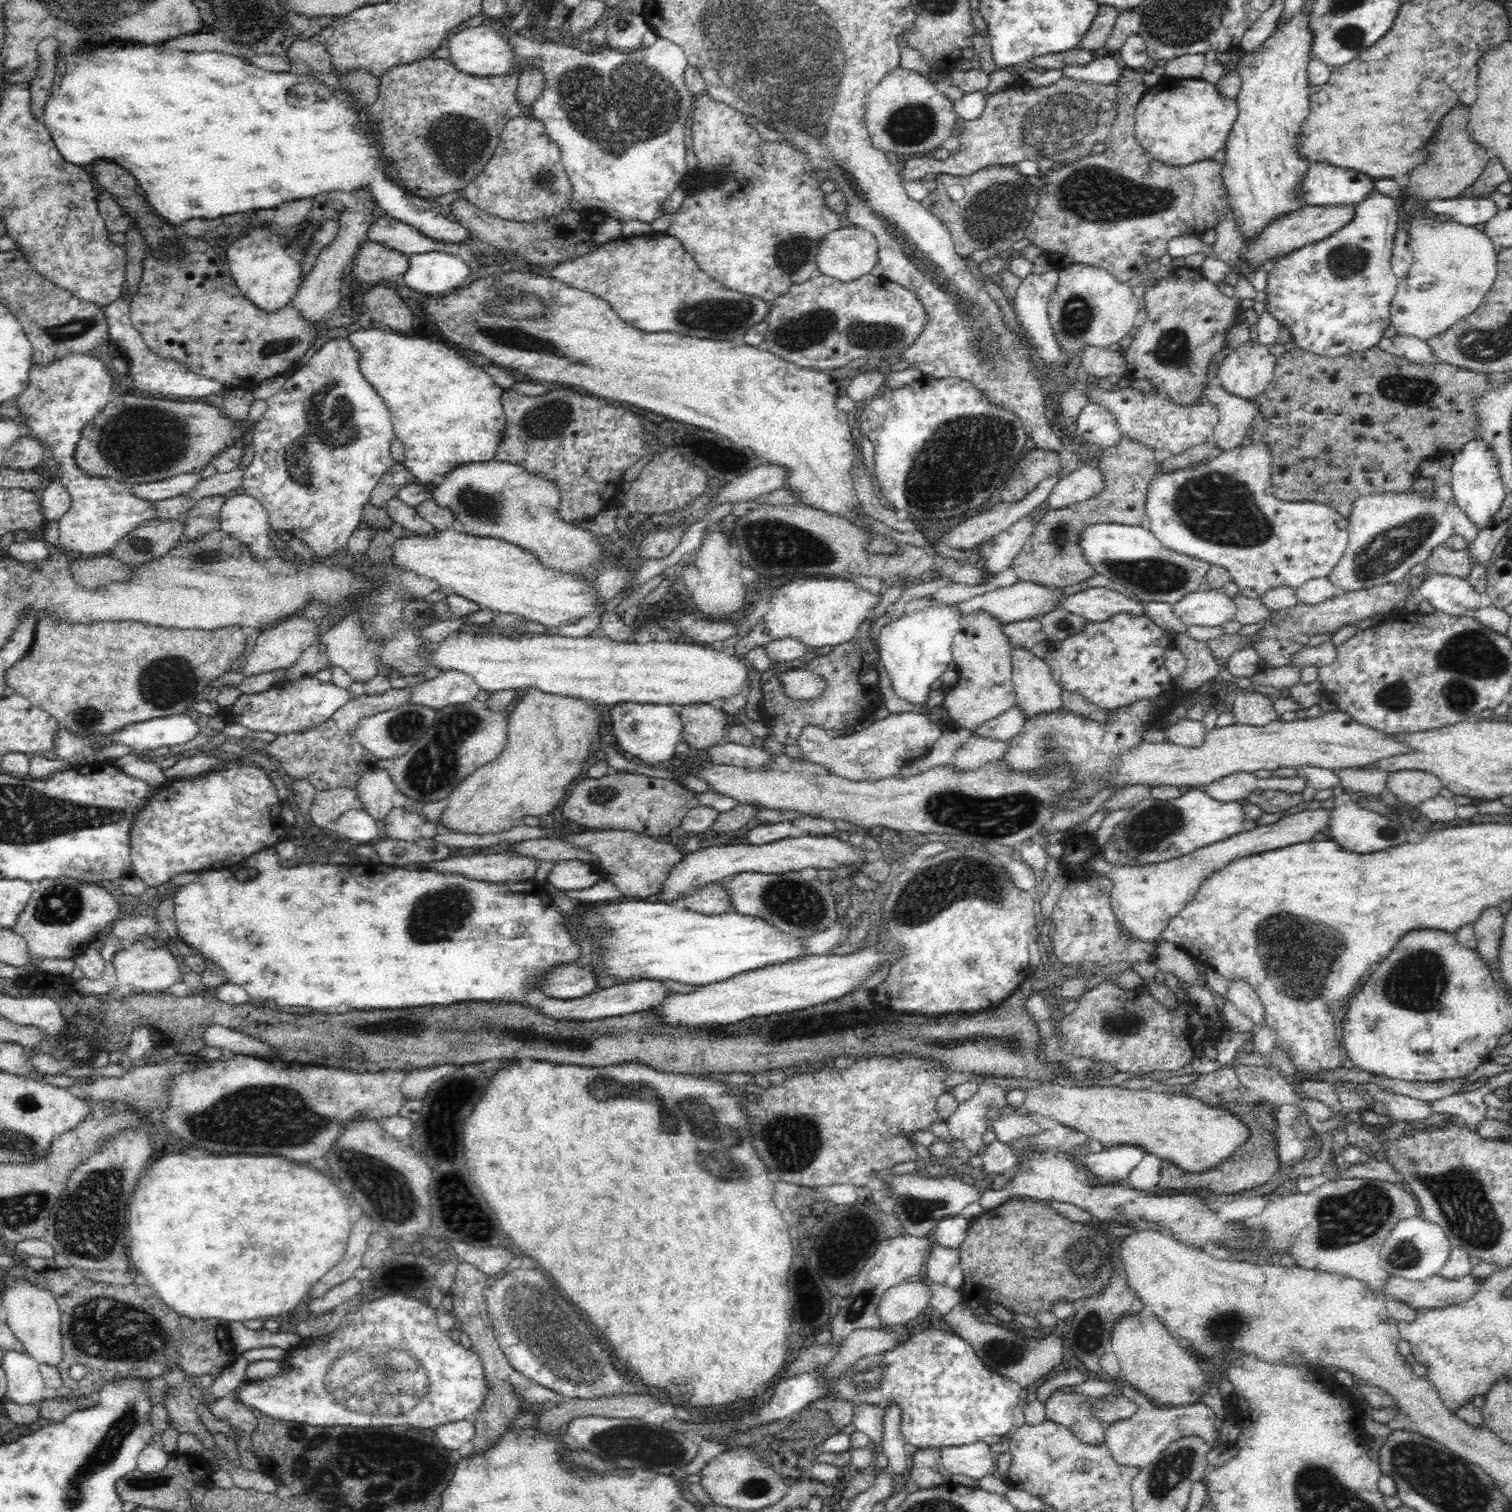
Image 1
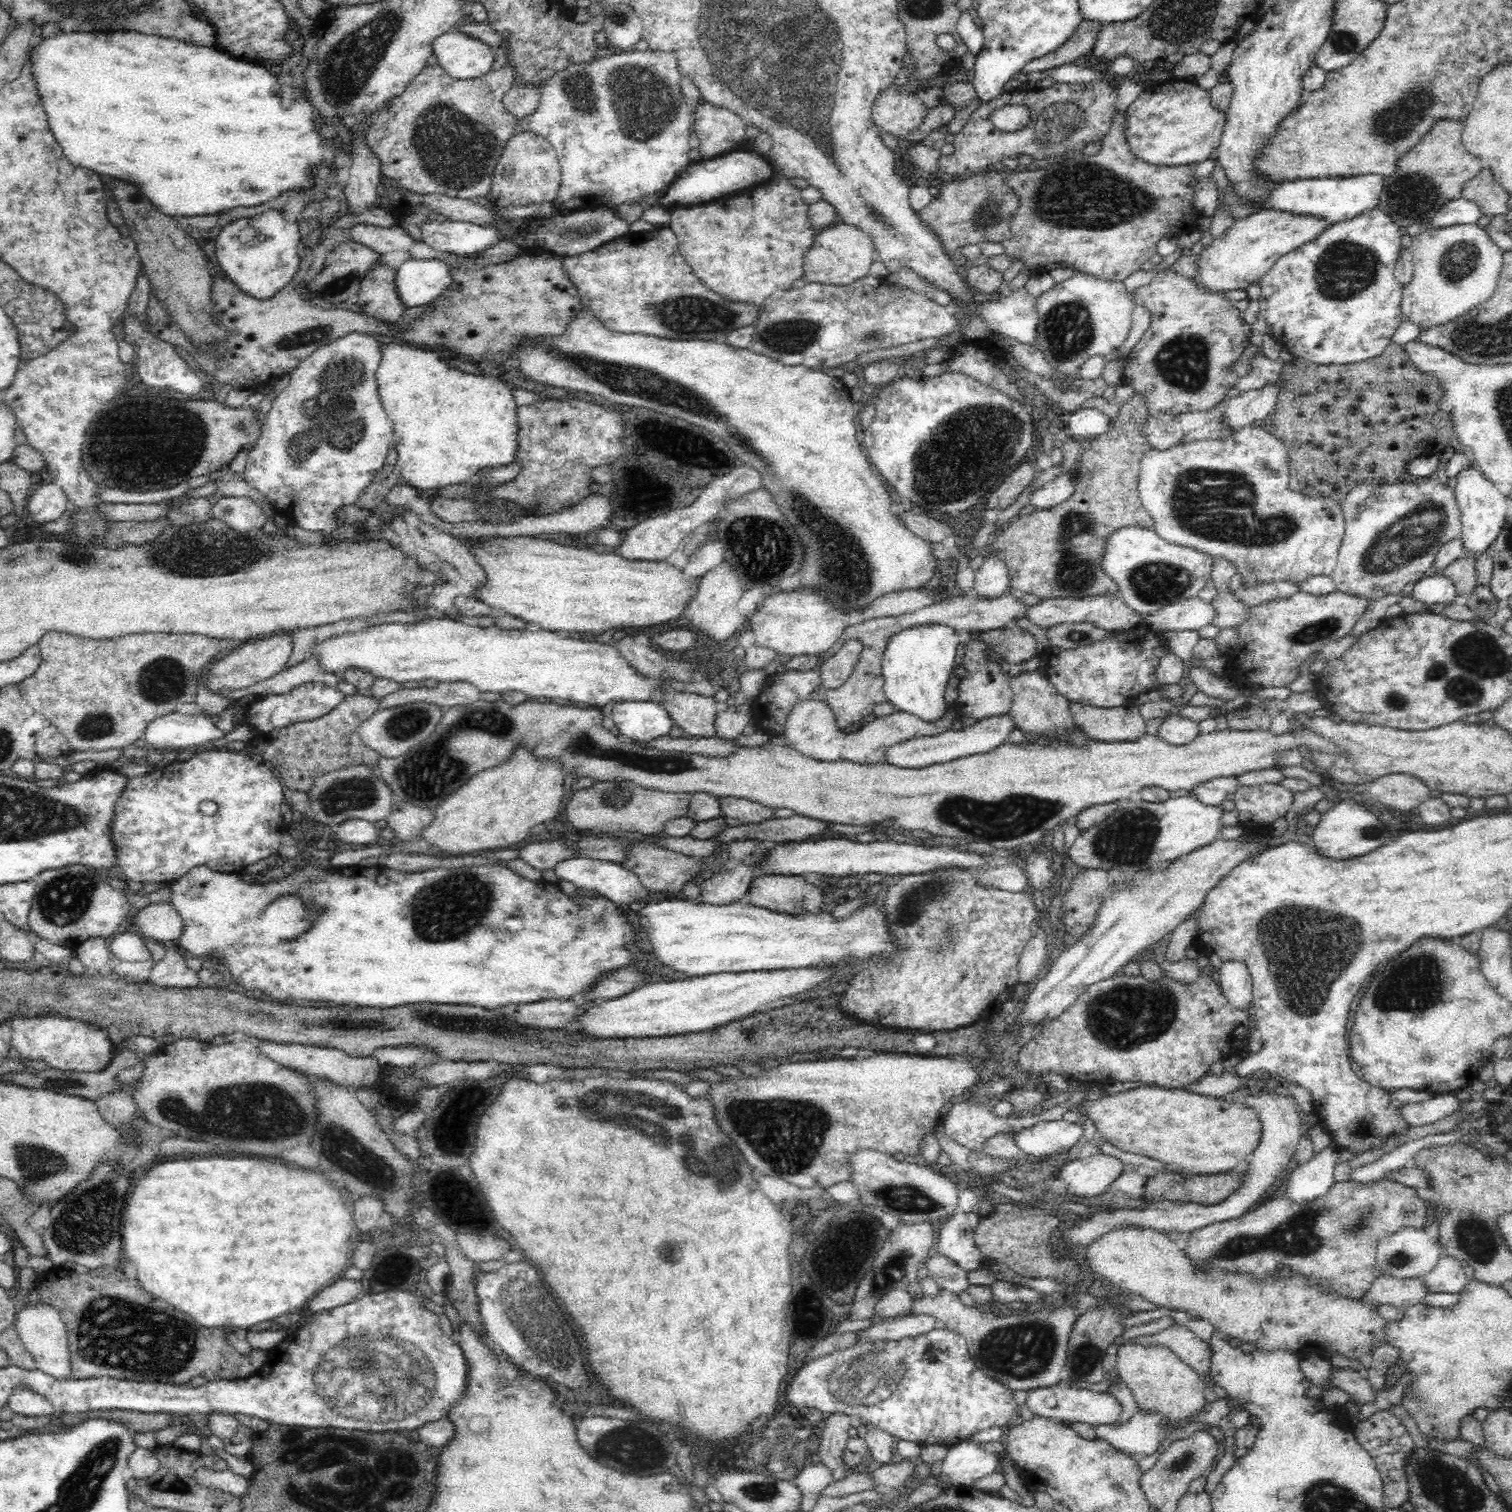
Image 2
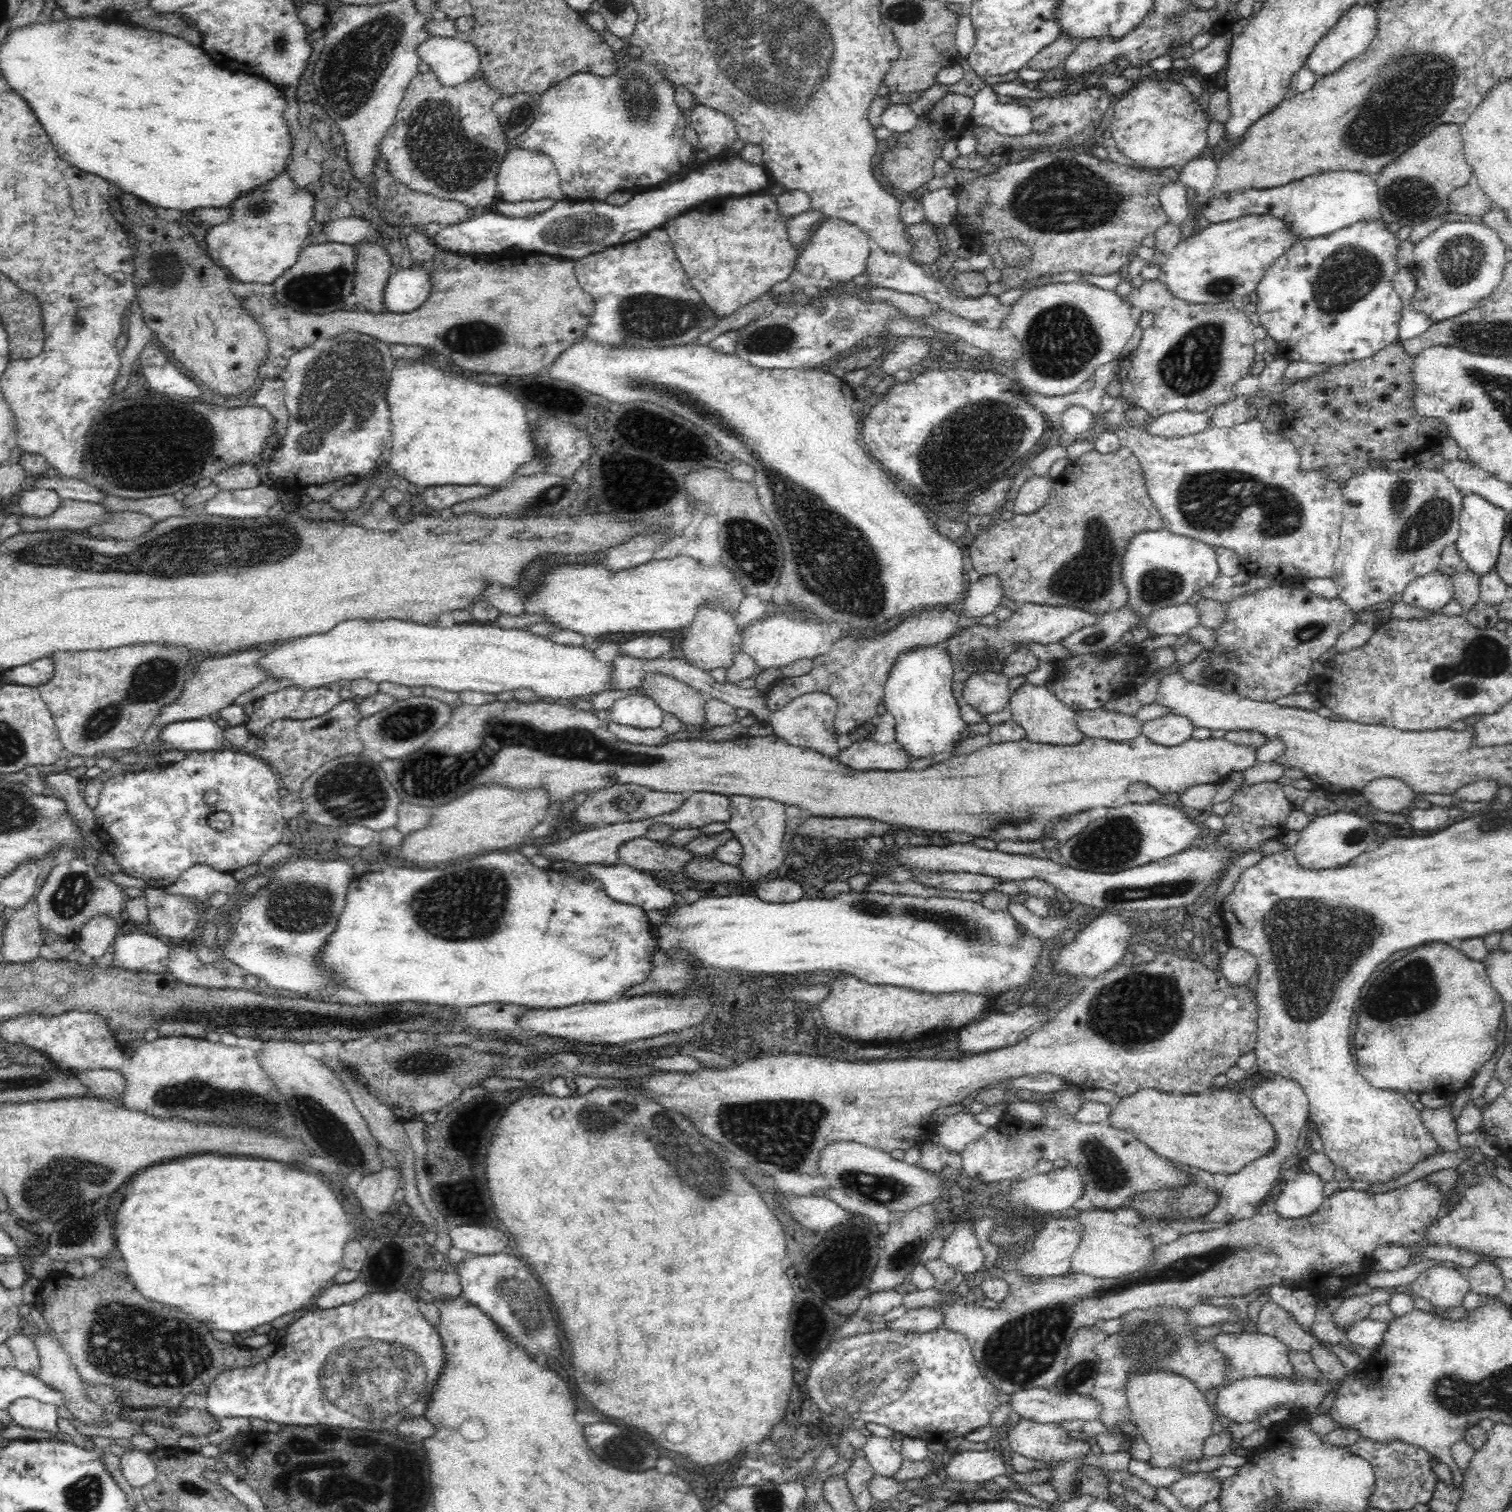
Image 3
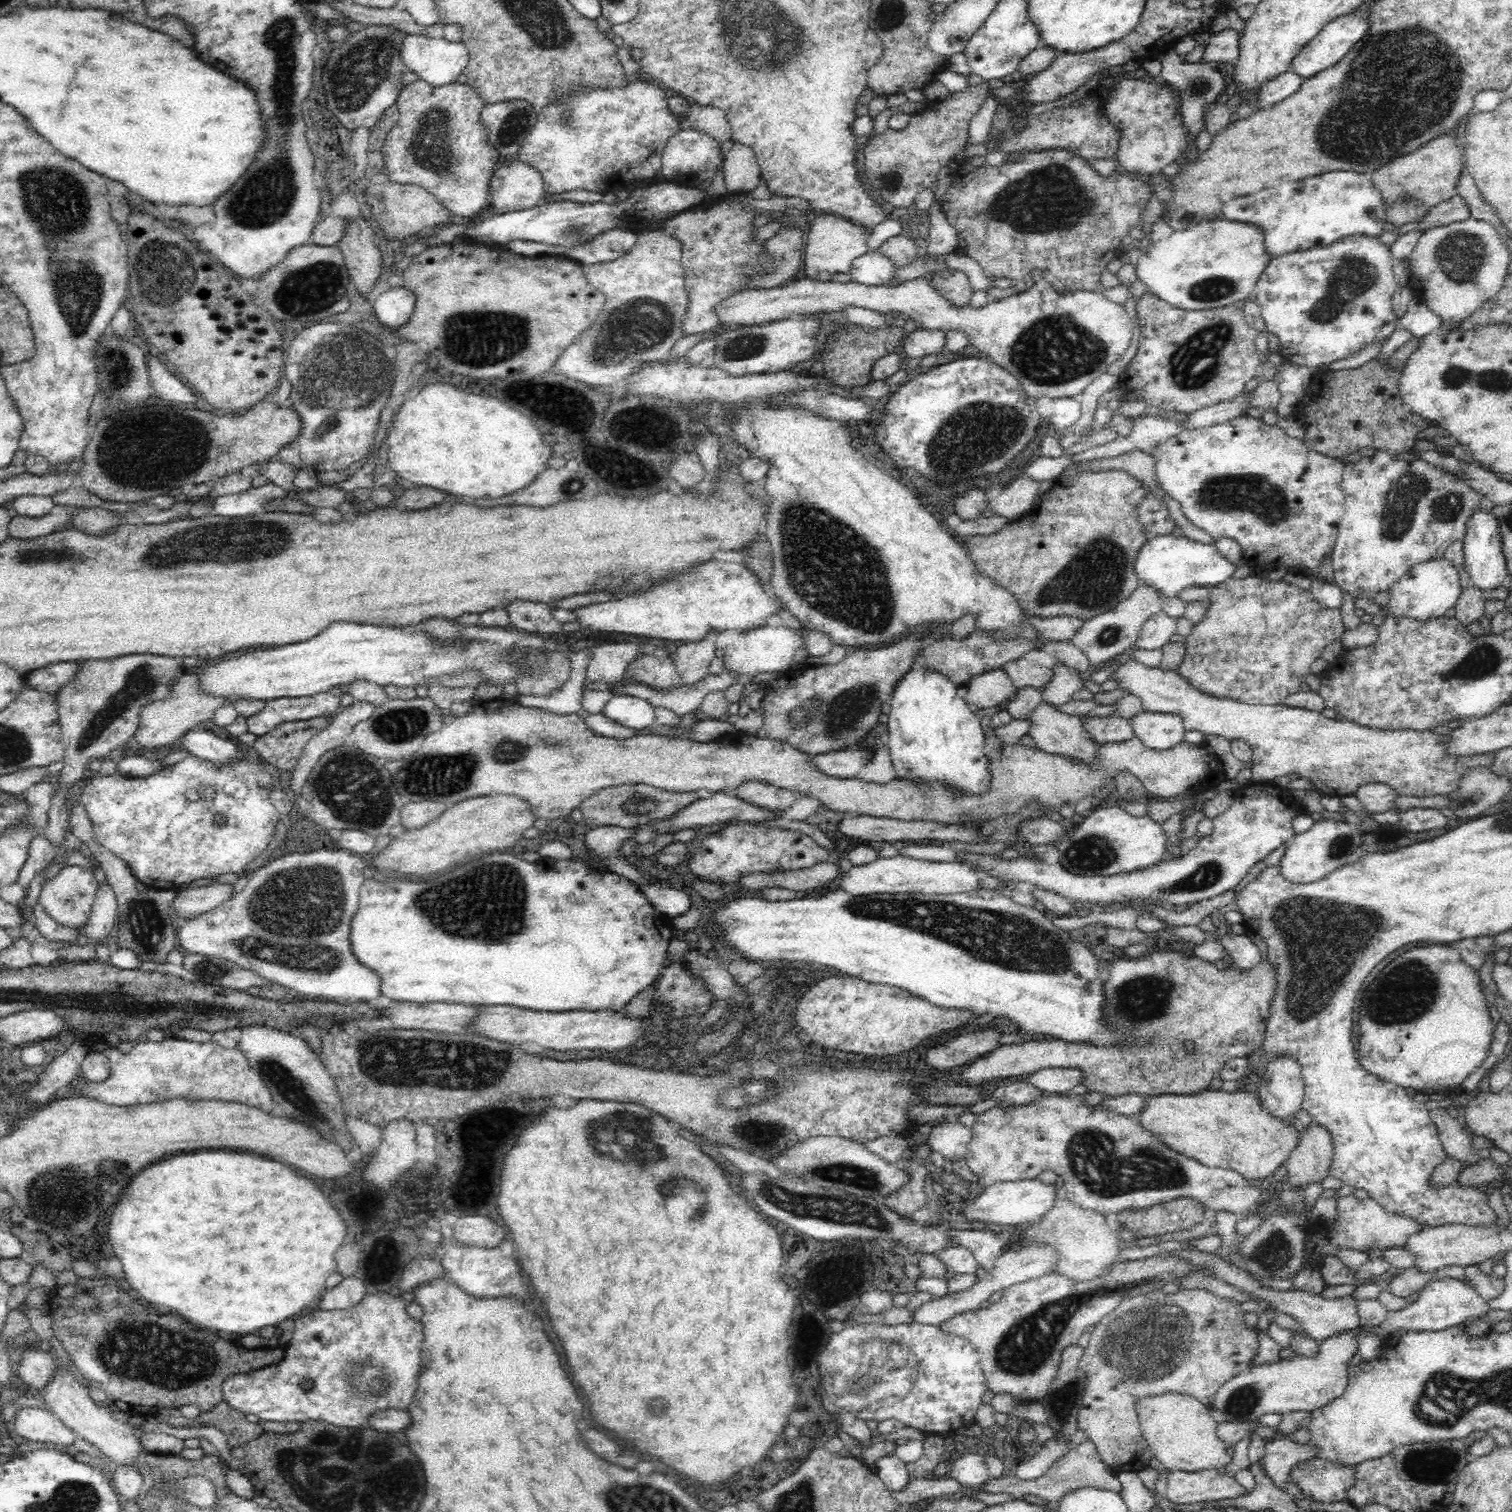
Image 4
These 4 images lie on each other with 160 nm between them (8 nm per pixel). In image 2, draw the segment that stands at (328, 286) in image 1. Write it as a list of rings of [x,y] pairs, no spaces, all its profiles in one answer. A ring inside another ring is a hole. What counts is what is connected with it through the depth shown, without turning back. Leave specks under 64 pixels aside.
[[[354,134],[354,150],[352,150],[352,166],[350,177],[347,178],[348,186],[344,190],[348,212],[346,215],[362,214],[374,208],[377,202],[377,189],[380,186],[381,163],[366,146],[364,136]]]

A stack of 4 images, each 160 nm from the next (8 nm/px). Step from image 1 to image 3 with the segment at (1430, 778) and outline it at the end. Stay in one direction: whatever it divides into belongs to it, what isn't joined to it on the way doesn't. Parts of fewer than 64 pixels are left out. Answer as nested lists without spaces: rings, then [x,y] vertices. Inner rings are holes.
[[[1391,777],[1372,780],[1361,792],[1375,808],[1384,812],[1404,810],[1418,795],[1405,782]]]

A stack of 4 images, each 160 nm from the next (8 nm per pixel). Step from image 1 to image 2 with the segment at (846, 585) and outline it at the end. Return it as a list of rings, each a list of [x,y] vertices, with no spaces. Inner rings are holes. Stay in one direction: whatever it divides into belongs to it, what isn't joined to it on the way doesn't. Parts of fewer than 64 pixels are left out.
[[[790,592],[767,593],[757,612],[749,619],[754,631],[755,645],[772,649],[784,656],[817,655],[834,647],[850,626],[850,613],[840,611],[825,596],[816,593]]]

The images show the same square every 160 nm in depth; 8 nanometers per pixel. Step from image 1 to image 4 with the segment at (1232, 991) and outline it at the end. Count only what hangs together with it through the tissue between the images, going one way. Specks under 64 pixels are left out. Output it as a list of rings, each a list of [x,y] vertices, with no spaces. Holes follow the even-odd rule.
[[[1220,930],[1222,947],[1232,961],[1232,968],[1246,970],[1260,963],[1260,950],[1247,934],[1236,935]]]

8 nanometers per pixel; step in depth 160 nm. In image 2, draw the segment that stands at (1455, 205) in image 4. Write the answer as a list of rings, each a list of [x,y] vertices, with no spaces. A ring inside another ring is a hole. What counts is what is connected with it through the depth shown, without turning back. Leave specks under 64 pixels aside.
[[[1488,168],[1463,185],[1462,198],[1476,203],[1486,217],[1504,215],[1509,210],[1509,194],[1494,180]]]

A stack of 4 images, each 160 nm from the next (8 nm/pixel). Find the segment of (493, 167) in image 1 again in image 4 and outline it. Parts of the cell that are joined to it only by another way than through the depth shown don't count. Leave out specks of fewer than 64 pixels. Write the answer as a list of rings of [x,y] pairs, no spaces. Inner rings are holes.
[[[515,157],[495,170],[489,185],[494,208],[500,214],[524,211],[543,202],[542,175]]]

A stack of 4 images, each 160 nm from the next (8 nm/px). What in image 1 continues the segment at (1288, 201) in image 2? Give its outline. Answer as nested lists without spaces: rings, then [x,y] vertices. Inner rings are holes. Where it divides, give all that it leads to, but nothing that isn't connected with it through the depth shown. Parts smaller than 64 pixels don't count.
[[[1312,164],[1301,190],[1303,203],[1312,207],[1328,205],[1358,205],[1374,192],[1373,180],[1367,175],[1334,167],[1328,164]]]

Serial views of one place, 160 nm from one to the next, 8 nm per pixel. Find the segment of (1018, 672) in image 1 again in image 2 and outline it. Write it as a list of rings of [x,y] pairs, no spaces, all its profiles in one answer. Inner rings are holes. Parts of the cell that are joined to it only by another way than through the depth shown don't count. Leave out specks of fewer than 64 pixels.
[[[1035,670],[1011,678],[1013,703],[1009,712],[1015,728],[1023,733],[1034,735],[1061,736],[1074,726],[1075,722],[1069,711],[1069,700],[1060,695],[1044,674]]]

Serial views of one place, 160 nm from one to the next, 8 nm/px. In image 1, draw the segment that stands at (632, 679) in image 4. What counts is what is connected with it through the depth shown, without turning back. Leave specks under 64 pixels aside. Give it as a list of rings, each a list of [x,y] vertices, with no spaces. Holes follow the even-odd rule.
[[[691,704],[677,709],[683,722],[682,740],[693,749],[707,751],[727,740],[729,717],[711,704]]]

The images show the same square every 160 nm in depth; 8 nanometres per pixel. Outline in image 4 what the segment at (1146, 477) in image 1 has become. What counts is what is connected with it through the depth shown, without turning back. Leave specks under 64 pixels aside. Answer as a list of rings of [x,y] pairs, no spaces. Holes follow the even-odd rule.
[[[1067,462],[1063,472],[1042,491],[1036,506],[1032,510],[1024,513],[1016,520],[1006,522],[998,532],[973,536],[967,543],[968,550],[978,573],[994,579],[996,583],[1008,589],[1014,595],[1014,599],[1018,601],[1018,605],[1024,611],[1032,614],[1032,616],[1042,617],[1042,619],[1054,619],[1055,617],[1065,615],[1086,621],[1112,610],[1120,601],[1126,600],[1138,588],[1138,577],[1134,575],[1134,560],[1136,560],[1138,550],[1140,550],[1142,544],[1148,538],[1147,531],[1142,527],[1141,522],[1139,522],[1135,508],[1144,499],[1145,490],[1139,486],[1138,480],[1130,476],[1125,470],[1104,468],[1104,470],[1096,470],[1094,472],[1093,470],[1085,470],[1083,463]]]

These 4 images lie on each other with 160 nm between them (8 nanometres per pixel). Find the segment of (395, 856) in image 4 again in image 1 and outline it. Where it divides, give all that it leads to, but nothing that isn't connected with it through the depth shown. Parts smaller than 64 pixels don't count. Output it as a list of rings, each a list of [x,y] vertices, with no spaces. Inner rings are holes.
[[[532,688],[525,690],[522,698],[509,708],[504,750],[495,760],[467,776],[449,794],[448,805],[441,814],[442,828],[460,834],[486,834],[508,830],[512,828],[514,820],[520,820],[526,814],[547,819],[547,814],[552,812],[552,808],[564,796],[566,786],[581,774],[589,759],[592,742],[599,736],[601,725],[600,711],[590,701],[546,695]]]

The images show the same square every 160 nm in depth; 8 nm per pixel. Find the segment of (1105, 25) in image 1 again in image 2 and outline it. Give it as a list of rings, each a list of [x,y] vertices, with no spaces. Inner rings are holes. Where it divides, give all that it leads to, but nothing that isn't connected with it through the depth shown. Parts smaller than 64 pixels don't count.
[[[1085,20],[1078,25],[1078,28],[1067,38],[1067,41],[1060,45],[1054,52],[1035,58],[1024,65],[1023,72],[1042,72],[1042,70],[1053,69],[1068,63],[1081,61],[1095,43],[1097,34],[1101,28],[1108,23],[1099,23],[1098,20]]]

